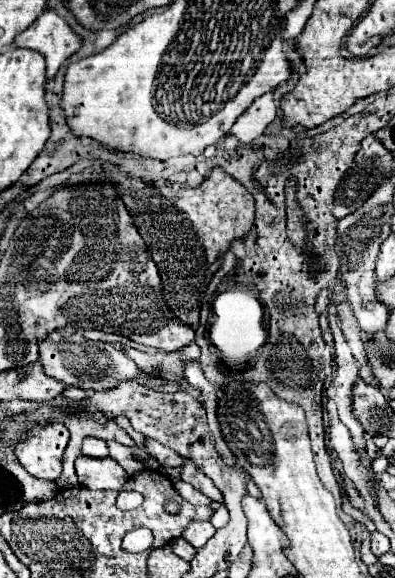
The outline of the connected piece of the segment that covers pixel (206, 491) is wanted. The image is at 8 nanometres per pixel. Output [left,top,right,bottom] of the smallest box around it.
[183,462,220,501]

